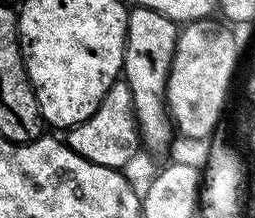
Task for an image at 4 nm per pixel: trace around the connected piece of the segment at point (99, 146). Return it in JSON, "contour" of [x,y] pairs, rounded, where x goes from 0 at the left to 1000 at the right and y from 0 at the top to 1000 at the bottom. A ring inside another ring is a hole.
{"contour":[[[467,362],[416,422],[392,491],[329,564],[286,573],[255,596],[251,647],[298,711],[345,729],[361,748],[392,748],[392,766],[439,766],[490,780],[506,734],[549,693],[545,606],[525,546],[525,482],[514,477],[510,404],[490,367]]]}

